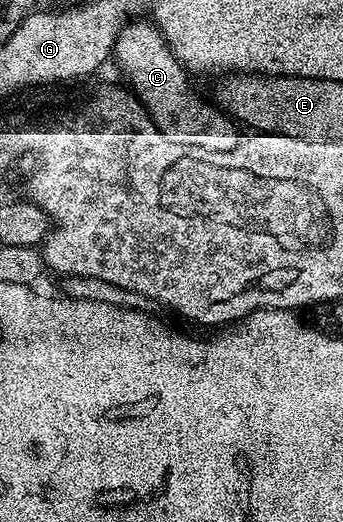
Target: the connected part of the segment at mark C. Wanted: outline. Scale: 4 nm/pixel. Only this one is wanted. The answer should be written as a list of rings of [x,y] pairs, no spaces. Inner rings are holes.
[[[137,20],[123,28],[123,35],[114,43],[112,56],[126,74],[133,95],[170,142],[197,146],[214,153],[237,146],[240,134],[234,128],[235,123],[217,107],[214,109],[204,102],[200,103],[191,94],[189,75],[153,23]]]

